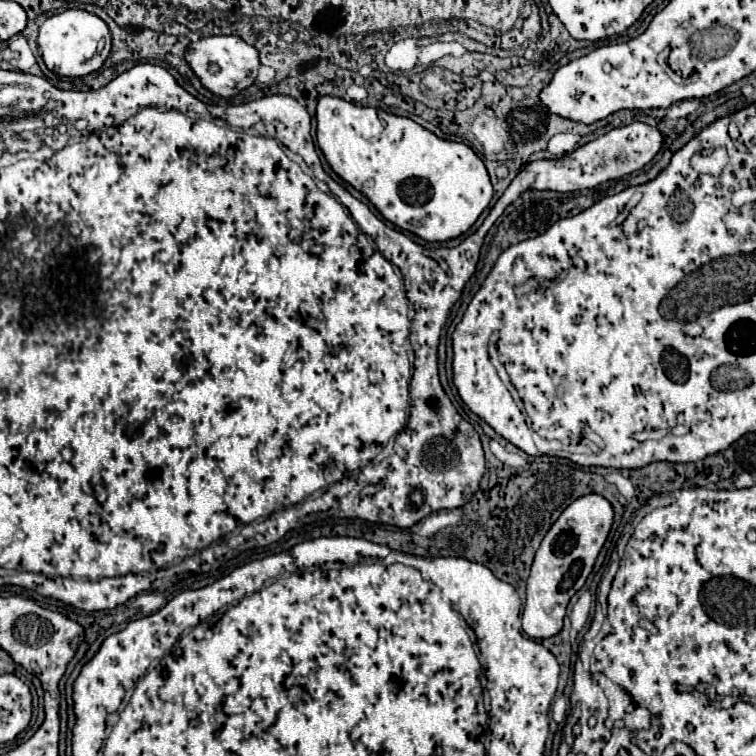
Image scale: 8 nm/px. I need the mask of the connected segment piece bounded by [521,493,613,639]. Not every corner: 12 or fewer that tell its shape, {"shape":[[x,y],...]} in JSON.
{"shape":[[575,499],[547,531],[521,617],[531,639],[561,631],[607,539],[611,503]]}

